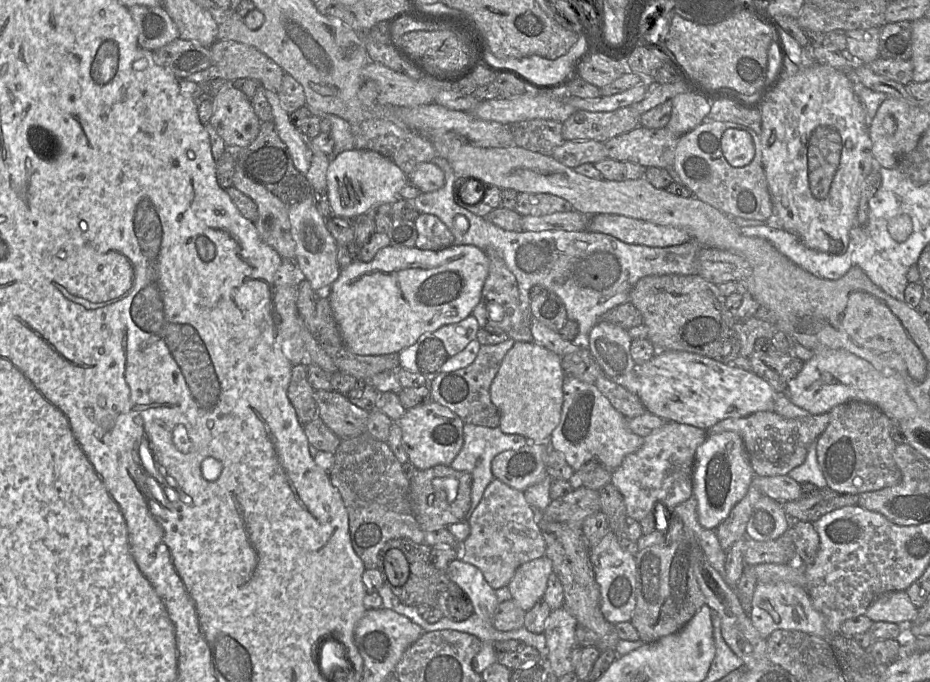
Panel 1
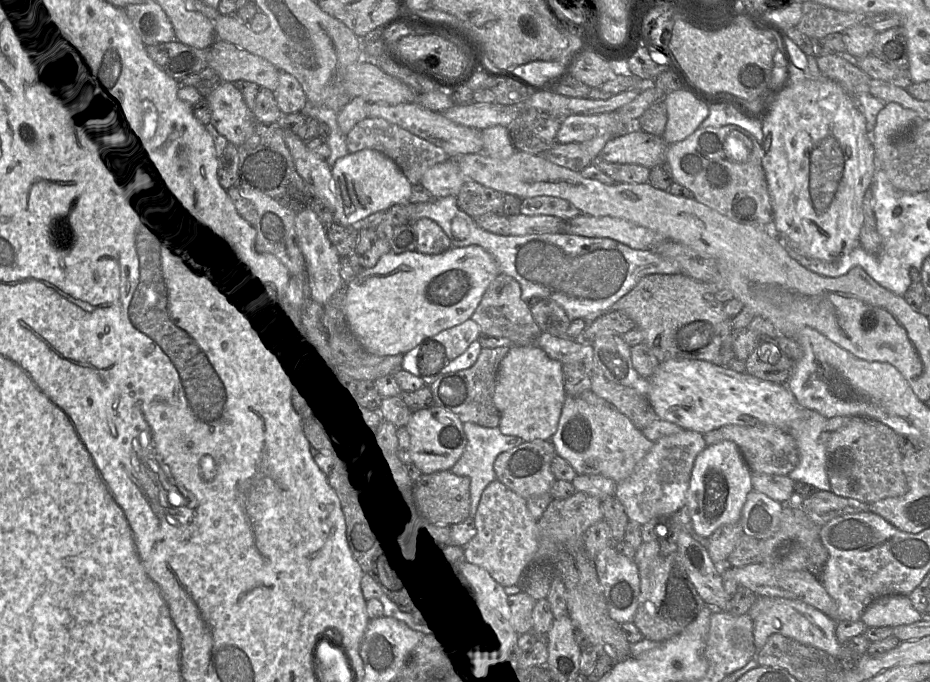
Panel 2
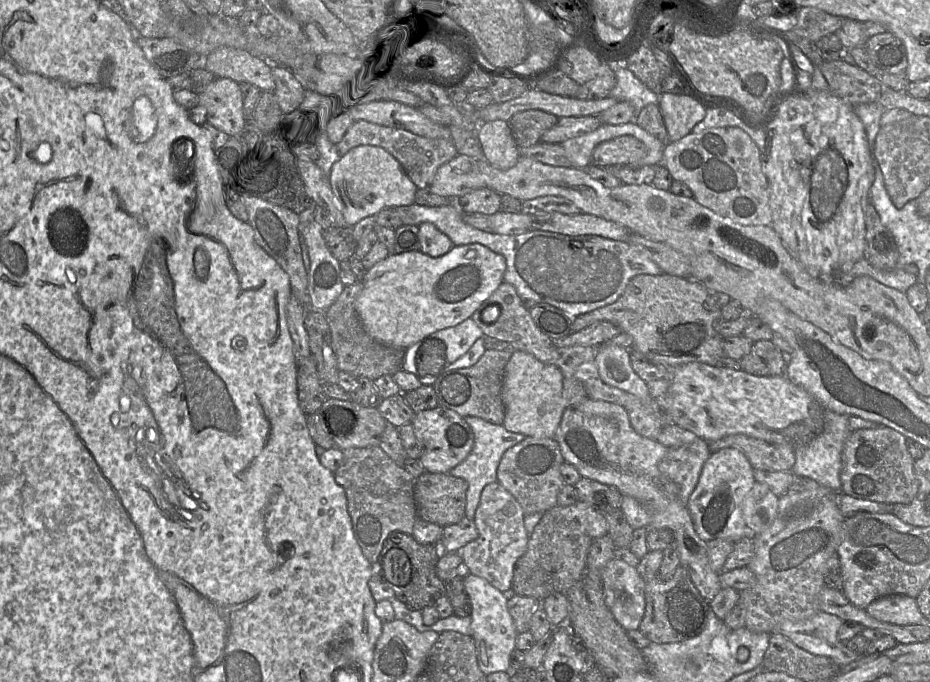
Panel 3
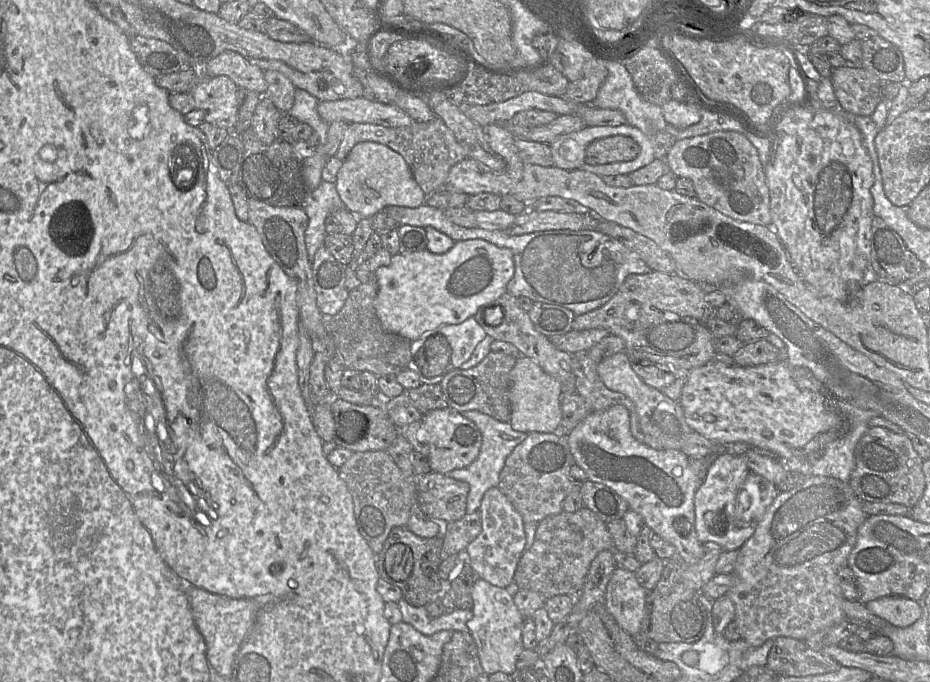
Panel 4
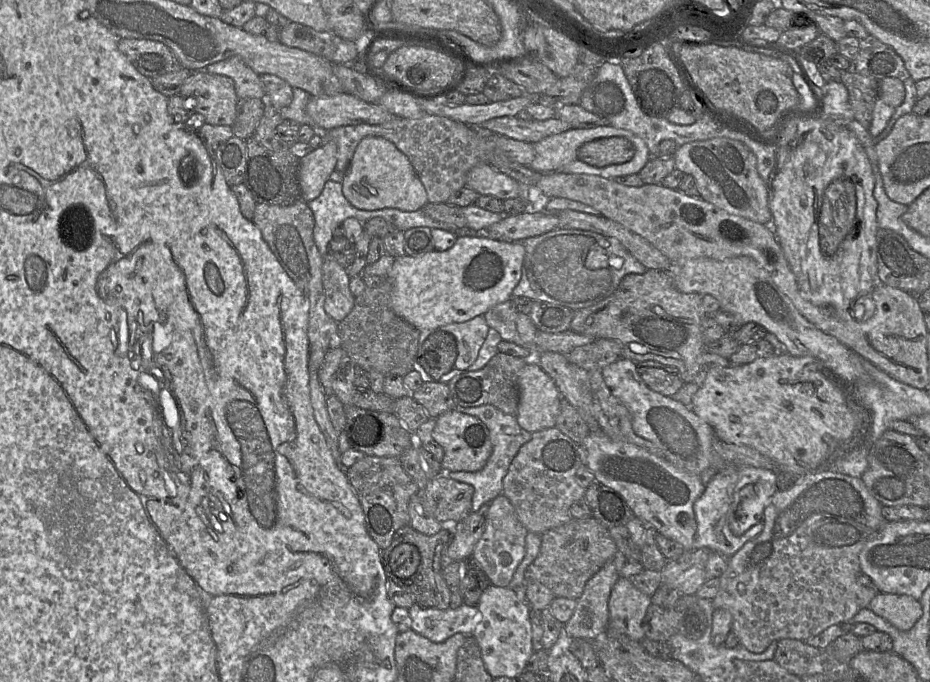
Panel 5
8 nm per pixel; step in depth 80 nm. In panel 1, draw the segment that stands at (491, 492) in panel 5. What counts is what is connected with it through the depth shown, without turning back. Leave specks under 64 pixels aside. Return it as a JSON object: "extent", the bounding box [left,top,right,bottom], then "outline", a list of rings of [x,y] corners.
{"extent":[450,423,528,519],"outline":[[[464,423],[464,443],[463,446],[450,464],[450,467],[457,471],[468,472],[472,477],[471,506],[465,519],[469,519],[478,506],[483,493],[488,484],[494,479],[491,463],[493,458],[507,450],[514,450],[524,446],[528,440],[519,434],[506,434],[498,427],[490,428],[480,425]]]}

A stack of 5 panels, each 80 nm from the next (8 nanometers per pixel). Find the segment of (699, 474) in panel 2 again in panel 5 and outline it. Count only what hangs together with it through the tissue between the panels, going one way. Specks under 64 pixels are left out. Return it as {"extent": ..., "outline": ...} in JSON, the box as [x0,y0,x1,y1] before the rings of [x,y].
{"extent":[693,465,763,557],"outline":[[[728,465],[716,472],[705,486],[702,495],[694,502],[693,509],[697,522],[697,531],[694,539],[694,549],[707,547],[725,557],[733,556],[749,540],[757,537],[763,530],[762,520],[749,528],[741,536],[732,533],[729,523],[729,510],[732,504],[734,487],[738,479],[738,467]]]}

